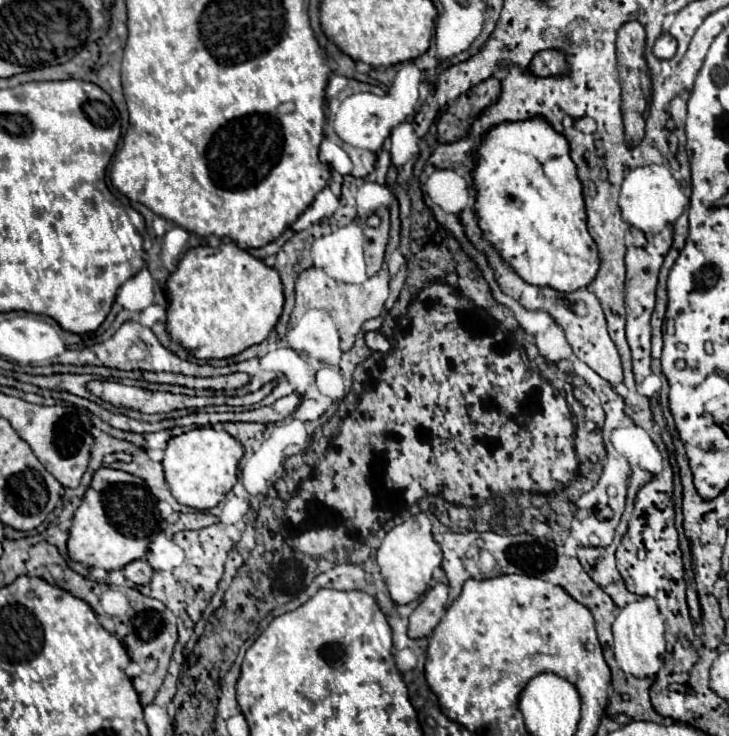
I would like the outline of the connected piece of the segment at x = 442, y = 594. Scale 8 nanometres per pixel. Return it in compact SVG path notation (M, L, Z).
M437 583L435 587L431 587L425 593L425 597L419 603L419 607L409 617L409 637L411 639L431 637L433 629L439 625L439 621L445 615L447 591L449 591L447 585Z

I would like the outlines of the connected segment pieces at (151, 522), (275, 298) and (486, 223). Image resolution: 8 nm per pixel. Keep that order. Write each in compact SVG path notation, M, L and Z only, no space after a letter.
M103 467L93 475L85 497L73 515L67 547L73 561L113 571L123 569L135 559L145 559L157 531L159 517L155 497L151 489L147 489L147 483L131 473Z
M223 241L219 247L193 247L189 249L175 273L167 281L167 329L173 341L181 343L197 359L225 359L257 345L269 337L283 311L283 283L277 269L267 267L261 259L249 255L233 241Z
M529 119L523 123L501 123L487 131L485 141L477 151L477 167L473 181L477 189L477 217L483 235L497 247L501 257L527 283L539 287L553 287L557 291L577 291L587 287L599 271L599 255L593 237L587 231L587 215L583 205L581 181L571 161L569 145L547 121Z

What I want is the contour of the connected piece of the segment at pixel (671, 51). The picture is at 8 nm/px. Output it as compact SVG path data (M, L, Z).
M663 33L663 35L657 39L655 47L653 47L653 53L655 53L655 57L659 57L659 59L671 59L671 57L675 55L675 51L677 51L677 41L675 41L675 37L671 37L669 33Z

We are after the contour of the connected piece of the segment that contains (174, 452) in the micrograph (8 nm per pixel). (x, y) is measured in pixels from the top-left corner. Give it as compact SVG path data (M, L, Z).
M197 427L179 437L173 437L165 449L165 479L173 497L187 507L205 511L215 507L237 483L239 461L243 457L243 445L227 431L215 431L211 427Z

